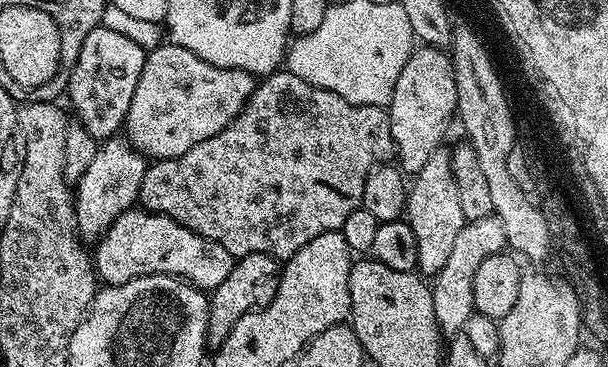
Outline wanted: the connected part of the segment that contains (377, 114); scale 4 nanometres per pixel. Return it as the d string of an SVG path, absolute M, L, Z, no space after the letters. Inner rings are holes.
M280 68L267 75L257 85L240 115L226 128L222 128L222 132L202 140L202 144L194 144L194 148L190 148L190 152L182 152L182 156L153 161L147 167L145 178L142 180L138 202L143 209L154 214L164 214L167 218L173 218L178 224L198 232L203 238L209 238L222 244L222 248L226 248L226 252L230 252L233 259L245 258L251 254L269 254L274 259L287 260L294 256L294 252L298 252L298 248L310 244L310 240L314 240L314 236L322 236L322 232L340 229L346 216L349 216L361 205L362 192L368 173L376 166L385 165L393 157L395 148L396 145L390 132L390 120L385 107L356 106L350 100L329 90L318 88L314 84L294 76L286 68Z

